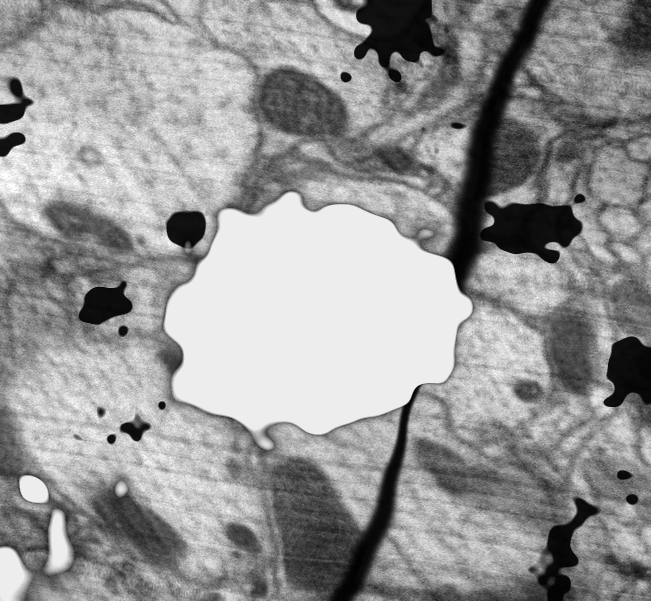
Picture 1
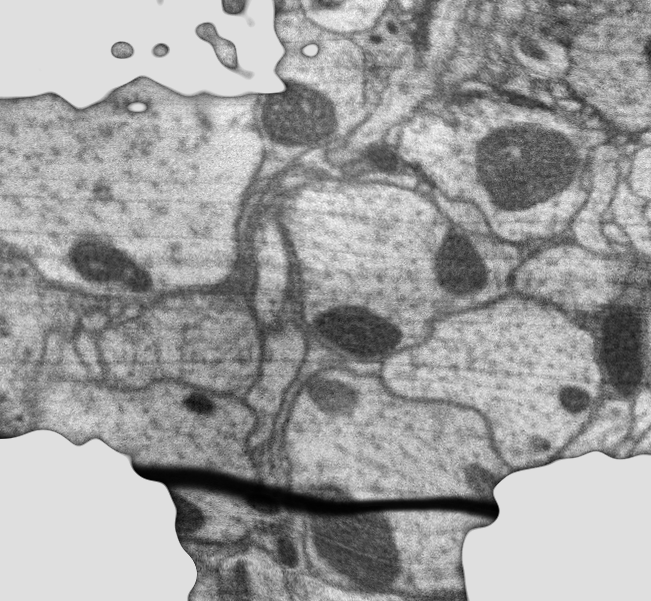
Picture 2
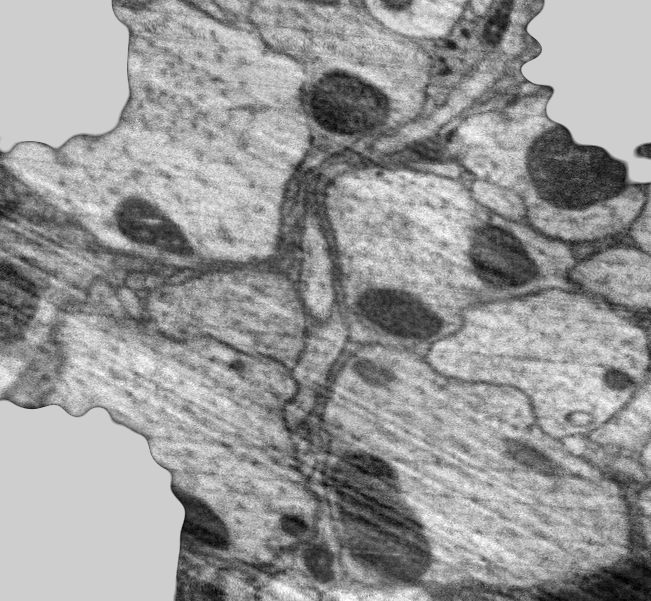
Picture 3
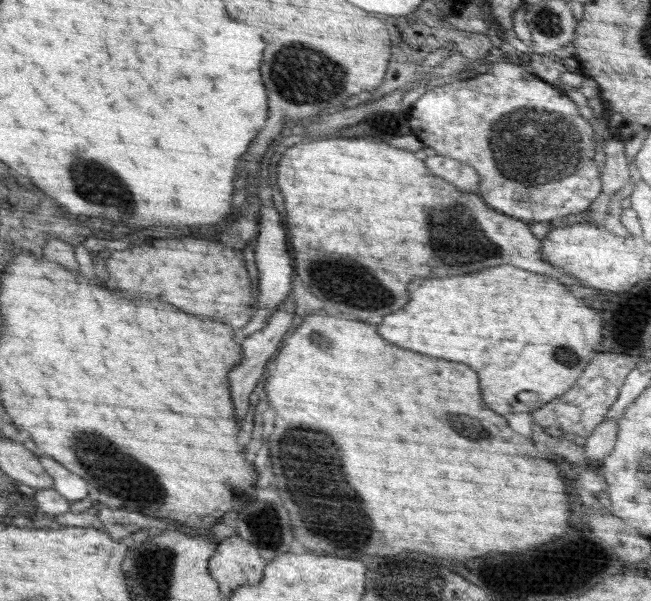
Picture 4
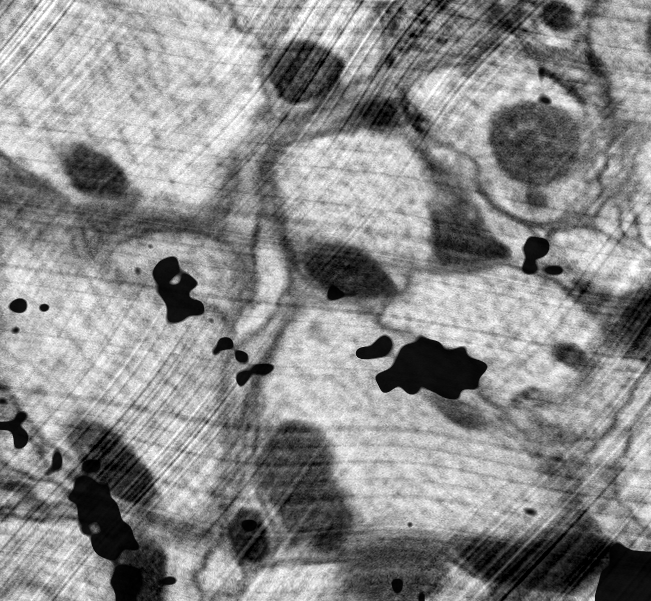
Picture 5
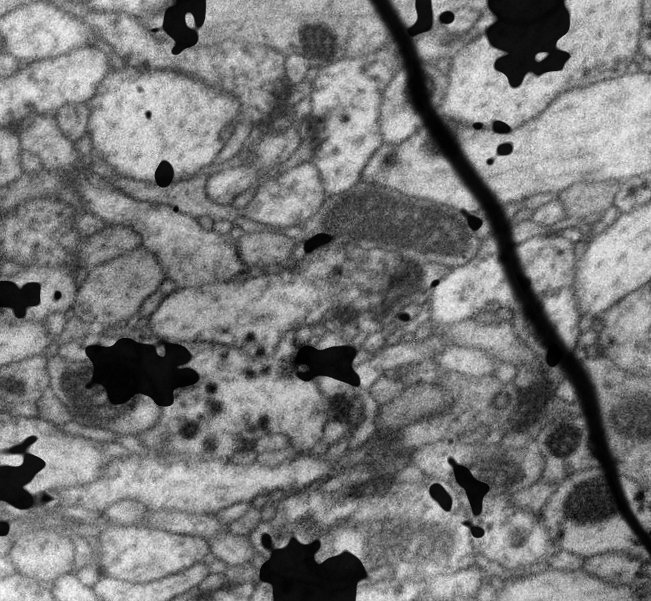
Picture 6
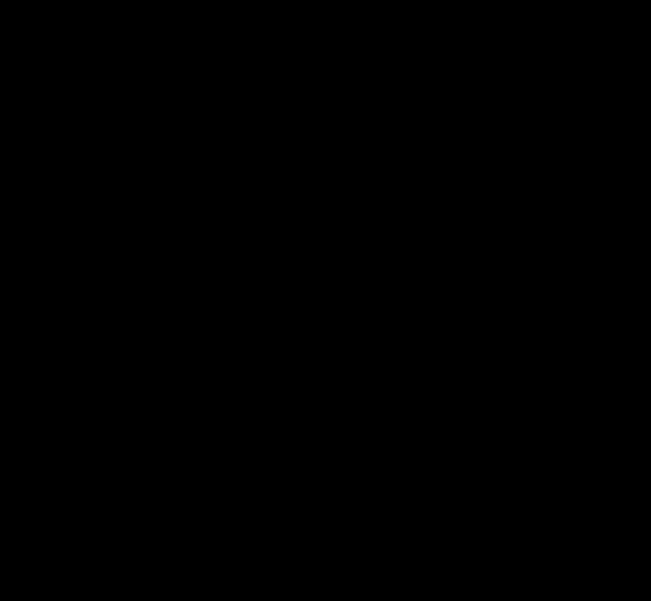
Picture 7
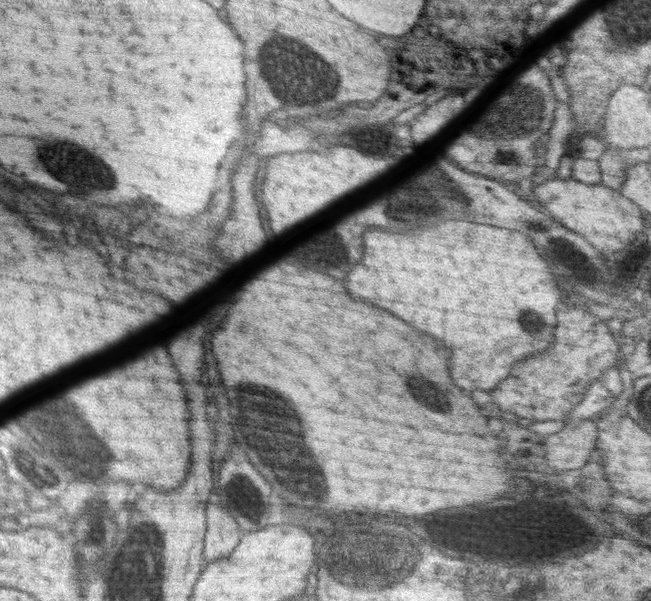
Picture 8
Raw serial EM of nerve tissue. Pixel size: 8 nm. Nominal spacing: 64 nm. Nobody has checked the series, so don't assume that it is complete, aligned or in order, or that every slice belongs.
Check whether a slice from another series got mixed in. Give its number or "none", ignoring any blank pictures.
6

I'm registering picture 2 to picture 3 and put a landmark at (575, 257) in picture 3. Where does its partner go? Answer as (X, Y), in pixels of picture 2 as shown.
(523, 257)

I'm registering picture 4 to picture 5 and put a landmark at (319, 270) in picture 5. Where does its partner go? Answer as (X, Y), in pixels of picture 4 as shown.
(318, 277)

